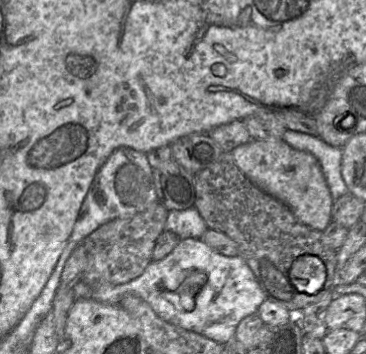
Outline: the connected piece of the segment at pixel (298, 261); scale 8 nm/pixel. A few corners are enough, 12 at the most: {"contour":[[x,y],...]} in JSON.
{"contour":[[317,256],[292,262],[289,278],[298,292],[314,295],[324,286]]}

